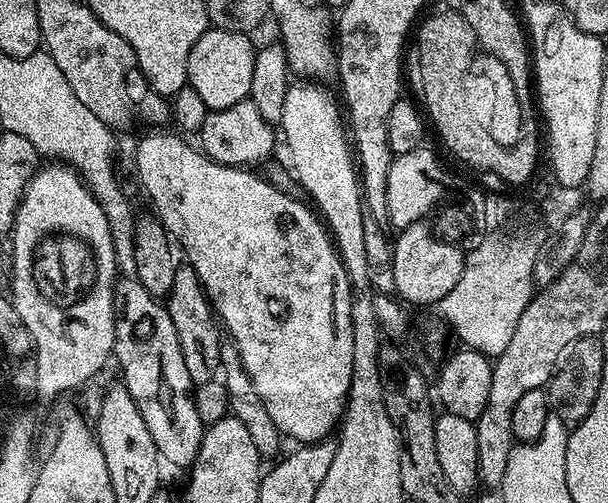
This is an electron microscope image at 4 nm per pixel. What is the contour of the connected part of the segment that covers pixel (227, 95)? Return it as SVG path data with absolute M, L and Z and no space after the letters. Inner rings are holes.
M211 26L198 39L196 46L192 46L192 54L188 54L188 84L196 90L196 94L200 94L200 98L204 98L207 110L238 108L241 100L245 101L249 97L256 51L256 44L250 39L247 33Z

